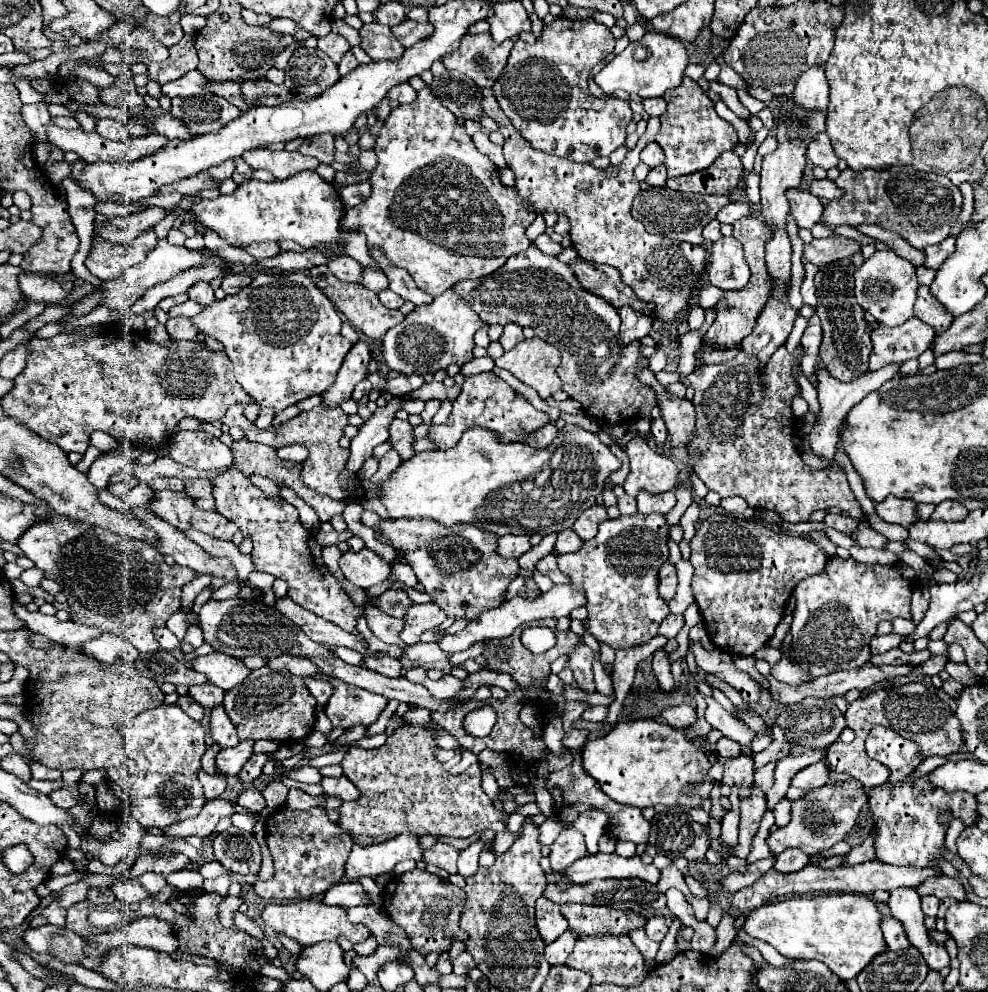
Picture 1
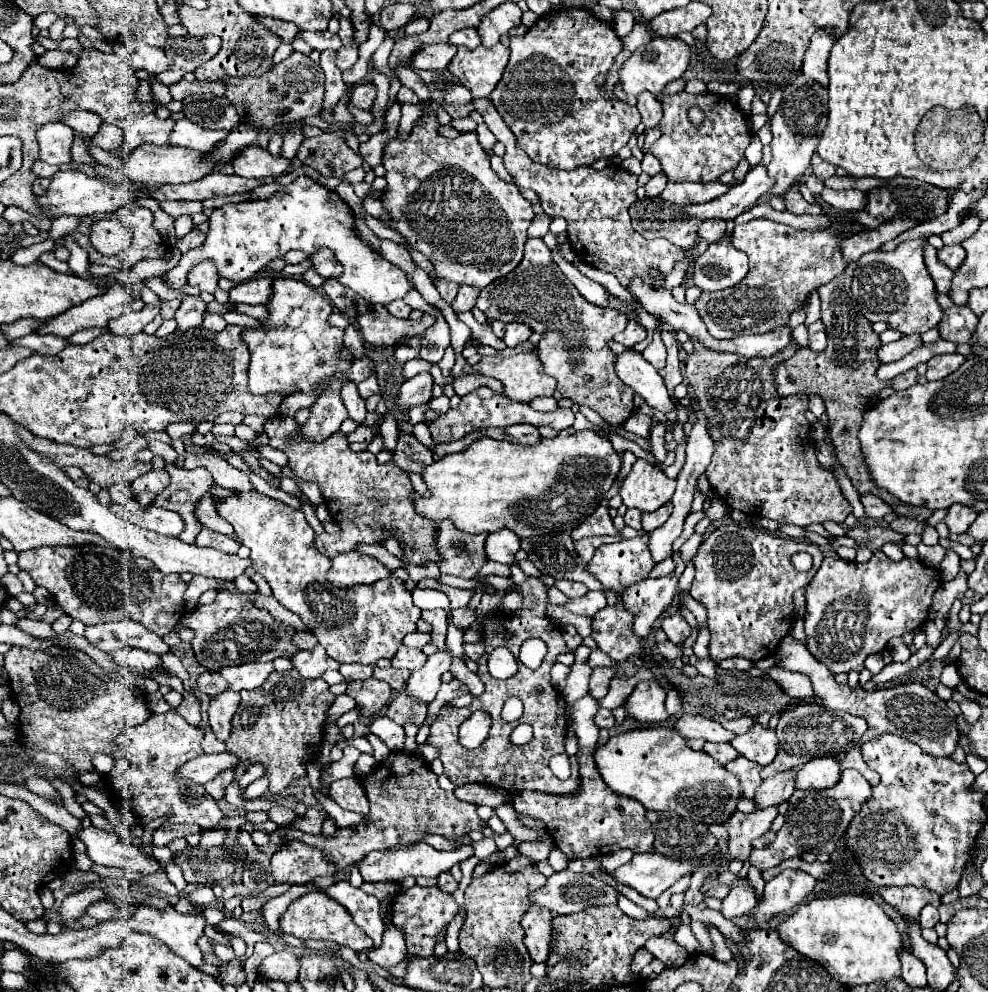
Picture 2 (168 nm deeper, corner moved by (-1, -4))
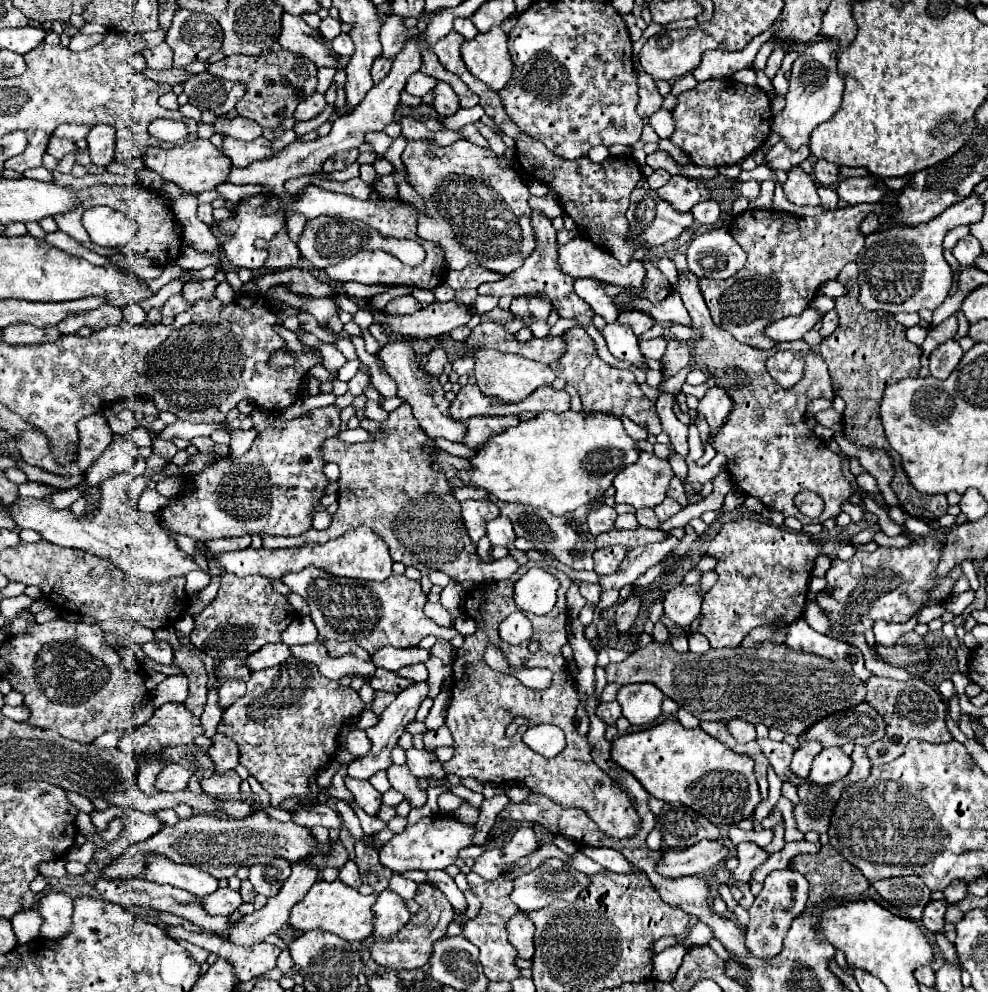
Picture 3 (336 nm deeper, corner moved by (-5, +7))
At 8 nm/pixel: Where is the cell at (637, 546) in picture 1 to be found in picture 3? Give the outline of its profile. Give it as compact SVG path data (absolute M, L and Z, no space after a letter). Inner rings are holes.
M606 546L594 552L594 572L596 574L612 574L618 570L620 562L626 556L626 548L622 546Z

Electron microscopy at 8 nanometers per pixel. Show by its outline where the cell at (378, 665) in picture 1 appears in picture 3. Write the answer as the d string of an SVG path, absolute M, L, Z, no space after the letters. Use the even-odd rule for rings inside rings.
M412 664L412 666L406 666L402 670L398 670L400 676L410 676L412 680L426 680L428 678L428 670L424 664Z

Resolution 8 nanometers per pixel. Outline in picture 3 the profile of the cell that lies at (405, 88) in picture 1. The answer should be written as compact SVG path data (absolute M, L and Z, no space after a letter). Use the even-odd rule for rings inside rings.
M414 72L410 78L408 78L408 82L406 82L406 92L408 94L412 94L412 96L426 96L426 92L430 92L434 86L438 84L438 80L436 78L432 78L432 76L426 76L426 74L422 74L422 72Z

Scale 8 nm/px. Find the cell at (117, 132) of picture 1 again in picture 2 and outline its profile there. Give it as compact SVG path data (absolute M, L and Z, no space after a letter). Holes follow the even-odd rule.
M102 123L102 125L100 125L100 131L92 137L94 145L98 145L98 147L102 147L102 149L108 149L108 151L120 149L120 147L122 147L122 139L124 139L122 131L120 131L118 127L108 125L108 123Z

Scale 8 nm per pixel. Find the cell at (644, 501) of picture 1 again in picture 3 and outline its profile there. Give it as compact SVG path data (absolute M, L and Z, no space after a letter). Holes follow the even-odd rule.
M666 498L662 504L658 504L656 508L654 508L654 512L656 512L656 516L658 516L658 520L660 522L666 522L668 518L672 518L676 512L680 512L682 510L682 506L676 502L676 500L672 500L672 498Z

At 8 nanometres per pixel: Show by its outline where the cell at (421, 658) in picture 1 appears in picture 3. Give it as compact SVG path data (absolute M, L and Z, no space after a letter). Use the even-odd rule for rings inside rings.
M380 648L376 654L372 654L372 664L376 668L384 668L390 672L398 672L400 668L408 666L408 664L416 664L416 662L426 662L426 658L430 656L428 650L422 648L408 648L408 650L400 650L400 648Z

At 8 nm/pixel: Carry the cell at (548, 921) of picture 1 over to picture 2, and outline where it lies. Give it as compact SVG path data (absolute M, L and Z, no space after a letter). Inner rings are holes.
M532 905L520 923L526 933L524 945L536 963L548 959L548 947L552 943L552 919L552 911L542 911L542 907Z

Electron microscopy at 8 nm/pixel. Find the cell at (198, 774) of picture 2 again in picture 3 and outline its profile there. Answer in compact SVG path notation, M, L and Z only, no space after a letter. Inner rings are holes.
M170 764L166 768L162 768L162 772L156 778L156 788L160 792L178 792L178 790L186 790L188 780L192 776L192 770L184 770L178 764Z

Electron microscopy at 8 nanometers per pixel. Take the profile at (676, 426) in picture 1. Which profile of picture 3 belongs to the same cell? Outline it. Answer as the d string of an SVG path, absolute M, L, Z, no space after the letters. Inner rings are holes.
M610 322L604 326L602 336L608 344L608 350L618 358L618 360L626 360L630 364L634 364L636 368L644 366L644 358L642 352L638 350L638 338L634 336L632 328L628 328L626 324Z

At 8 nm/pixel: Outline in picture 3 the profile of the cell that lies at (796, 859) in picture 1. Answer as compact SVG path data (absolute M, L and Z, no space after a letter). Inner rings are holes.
M786 868L786 870L776 870L766 876L762 892L754 898L754 904L750 906L750 924L746 932L746 948L752 952L752 956L760 960L770 960L782 952L782 942L784 936L796 916L800 916L806 908L808 900L808 880L800 876L798 872Z

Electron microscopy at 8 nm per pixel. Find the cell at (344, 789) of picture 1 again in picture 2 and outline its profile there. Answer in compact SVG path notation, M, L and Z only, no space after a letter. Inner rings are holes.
M354 777L330 783L330 797L342 809L348 809L348 811L354 811L354 813L360 813L360 815L368 813L368 799L364 795L362 785Z

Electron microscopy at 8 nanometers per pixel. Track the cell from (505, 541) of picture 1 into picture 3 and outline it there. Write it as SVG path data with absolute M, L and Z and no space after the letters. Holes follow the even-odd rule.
M498 516L496 520L488 522L488 530L486 530L486 536L492 544L502 544L502 546L508 546L510 542L516 540L516 534L512 530L512 522L504 516Z

